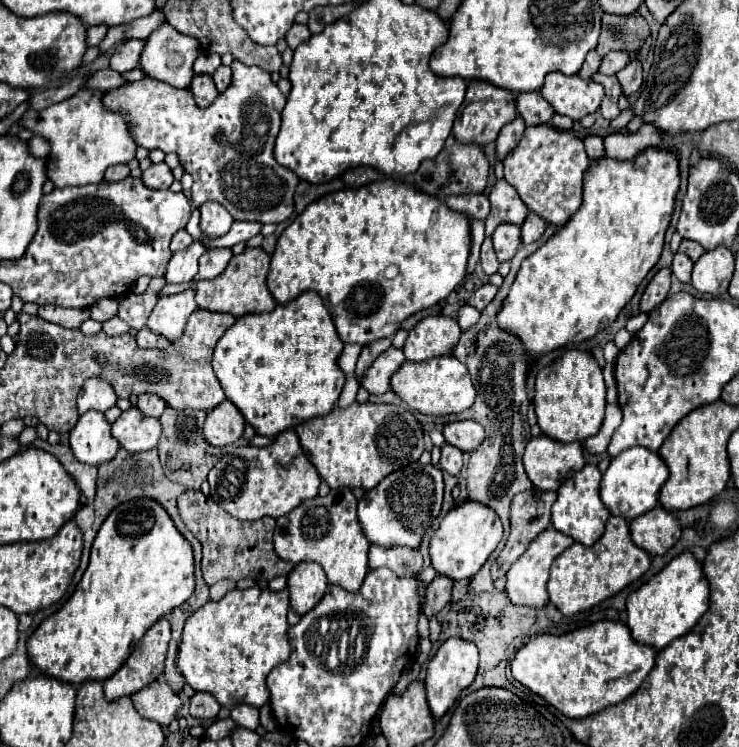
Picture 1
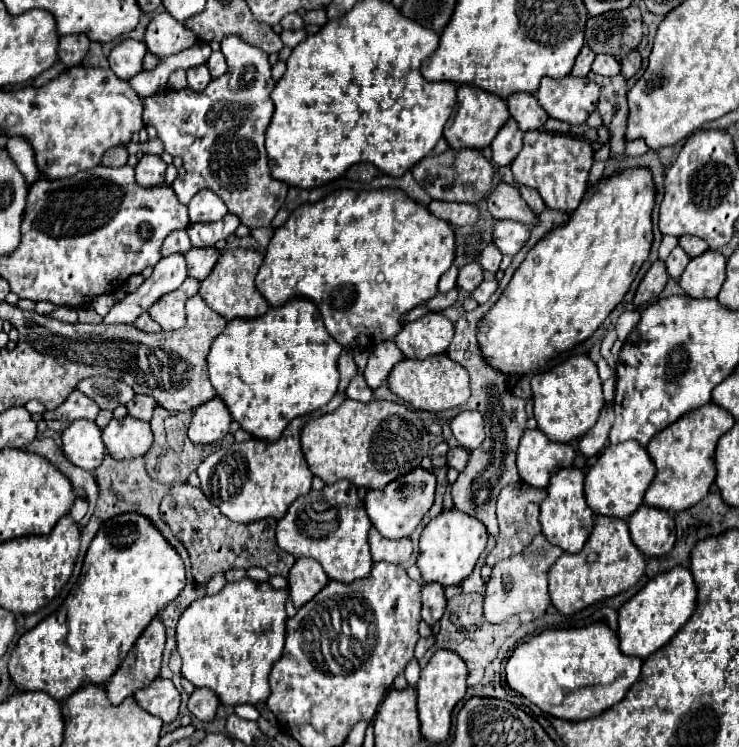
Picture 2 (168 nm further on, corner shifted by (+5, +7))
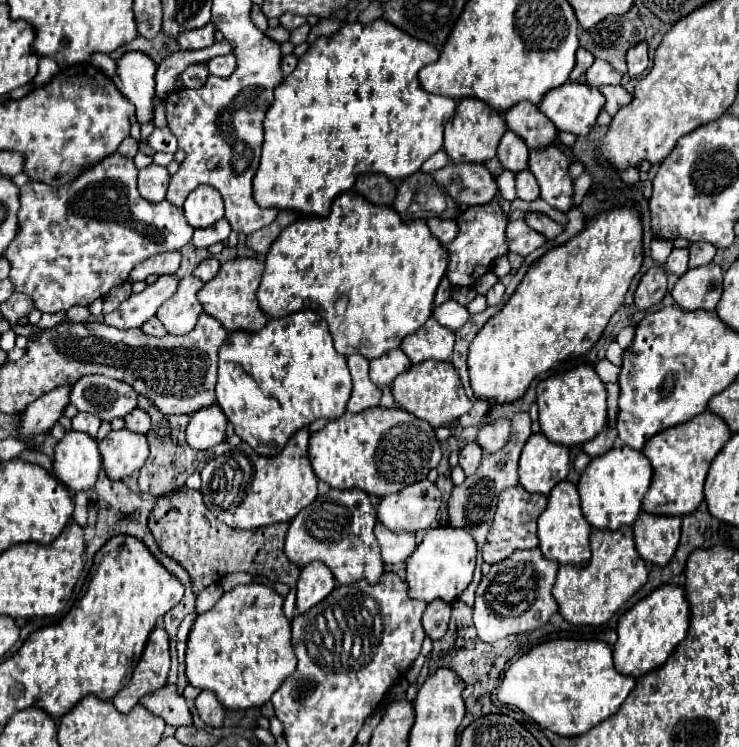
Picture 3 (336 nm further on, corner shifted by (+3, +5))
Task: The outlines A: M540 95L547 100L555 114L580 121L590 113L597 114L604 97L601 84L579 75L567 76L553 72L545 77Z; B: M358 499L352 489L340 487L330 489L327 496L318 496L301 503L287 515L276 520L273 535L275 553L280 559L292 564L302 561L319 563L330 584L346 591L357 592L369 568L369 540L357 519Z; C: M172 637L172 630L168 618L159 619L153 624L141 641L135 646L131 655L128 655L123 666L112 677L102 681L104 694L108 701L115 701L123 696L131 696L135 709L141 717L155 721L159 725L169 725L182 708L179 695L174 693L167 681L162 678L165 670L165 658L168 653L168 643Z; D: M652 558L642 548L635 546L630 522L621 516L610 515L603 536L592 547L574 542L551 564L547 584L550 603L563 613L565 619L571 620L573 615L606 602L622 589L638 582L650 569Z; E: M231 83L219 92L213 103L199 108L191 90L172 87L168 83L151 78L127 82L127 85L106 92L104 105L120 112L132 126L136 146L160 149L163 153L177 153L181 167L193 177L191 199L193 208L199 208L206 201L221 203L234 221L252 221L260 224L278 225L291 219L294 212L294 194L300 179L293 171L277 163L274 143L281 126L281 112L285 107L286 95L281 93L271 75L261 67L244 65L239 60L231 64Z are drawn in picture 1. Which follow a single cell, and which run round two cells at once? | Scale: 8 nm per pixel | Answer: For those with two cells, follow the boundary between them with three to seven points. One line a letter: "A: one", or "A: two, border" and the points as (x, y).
A: one
B: one
C: two, border (160, 677), (155, 678), (131, 696)
D: one
E: one

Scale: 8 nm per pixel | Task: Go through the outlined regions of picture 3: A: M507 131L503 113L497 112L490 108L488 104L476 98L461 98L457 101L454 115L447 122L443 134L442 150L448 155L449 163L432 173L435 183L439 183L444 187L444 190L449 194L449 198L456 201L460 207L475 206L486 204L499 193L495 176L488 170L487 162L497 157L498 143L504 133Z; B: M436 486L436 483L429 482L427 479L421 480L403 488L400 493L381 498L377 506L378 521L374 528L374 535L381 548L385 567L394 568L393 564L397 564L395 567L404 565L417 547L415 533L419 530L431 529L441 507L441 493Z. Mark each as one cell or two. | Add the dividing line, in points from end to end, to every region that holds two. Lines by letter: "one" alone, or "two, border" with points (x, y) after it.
A: two, border (449, 161), (473, 161), (486, 164)
B: two, border (378, 521), (381, 521), (394, 531), (411, 531), (414, 533)

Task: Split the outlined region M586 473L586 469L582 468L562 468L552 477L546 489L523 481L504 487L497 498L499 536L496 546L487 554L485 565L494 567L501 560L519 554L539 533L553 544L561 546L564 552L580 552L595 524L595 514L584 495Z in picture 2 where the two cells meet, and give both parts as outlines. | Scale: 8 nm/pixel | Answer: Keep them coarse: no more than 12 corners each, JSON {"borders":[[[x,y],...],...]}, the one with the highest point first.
{"borders":[[[562,468],[546,487],[541,534],[580,552],[595,524],[586,469]],[[523,481],[497,498],[499,536],[486,564],[519,554],[541,533],[546,489]]]}

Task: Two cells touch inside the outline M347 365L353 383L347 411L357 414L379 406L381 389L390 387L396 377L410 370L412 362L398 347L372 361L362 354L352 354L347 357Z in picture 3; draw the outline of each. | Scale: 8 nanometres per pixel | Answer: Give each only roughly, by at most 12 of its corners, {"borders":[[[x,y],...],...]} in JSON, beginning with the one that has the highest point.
{"borders":[[[398,347],[369,361],[376,386],[390,387],[412,362]],[[347,357],[352,392],[347,411],[379,406],[381,388],[369,376],[369,360]]]}

